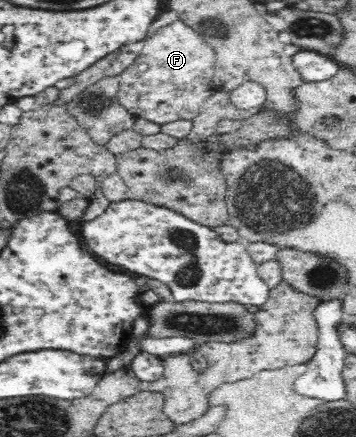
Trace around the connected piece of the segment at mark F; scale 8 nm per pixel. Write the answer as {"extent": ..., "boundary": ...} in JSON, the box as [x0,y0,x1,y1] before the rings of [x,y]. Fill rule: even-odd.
{"extent":[116,21,222,126],"boundary":[[[174,21],[155,30],[146,37],[141,54],[120,75],[116,100],[136,118],[147,119],[159,126],[181,119],[193,120],[201,111],[206,100],[222,90],[222,80],[215,74],[216,59],[213,47],[186,23]]]}

